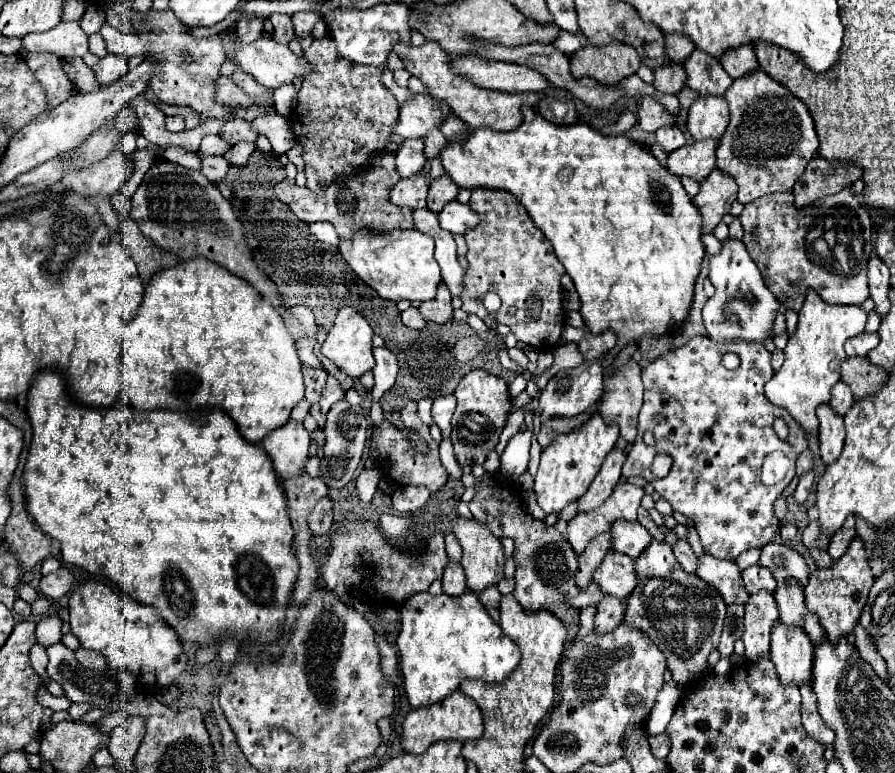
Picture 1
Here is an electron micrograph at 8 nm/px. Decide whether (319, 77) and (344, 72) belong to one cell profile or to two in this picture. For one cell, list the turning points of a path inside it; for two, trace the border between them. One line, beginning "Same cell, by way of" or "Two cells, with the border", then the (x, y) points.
Same cell, by way of (330, 77)

